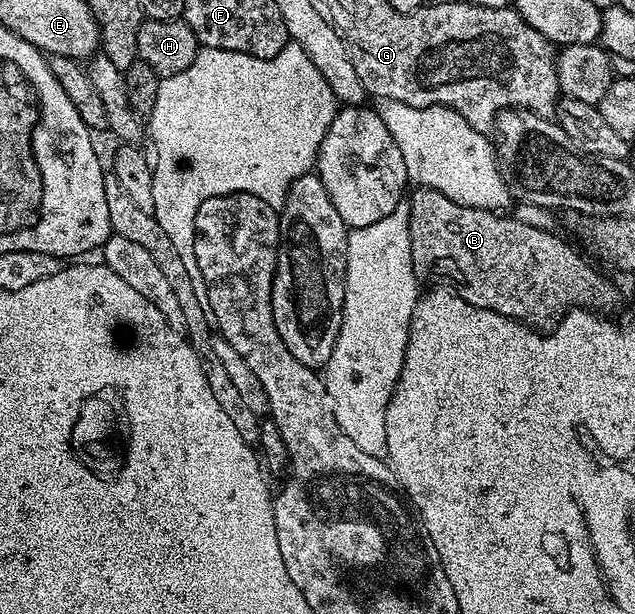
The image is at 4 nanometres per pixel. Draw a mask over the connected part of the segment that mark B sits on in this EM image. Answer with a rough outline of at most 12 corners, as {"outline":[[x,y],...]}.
{"outline":[[408,197],[419,278],[531,327],[618,289],[557,232]]}

